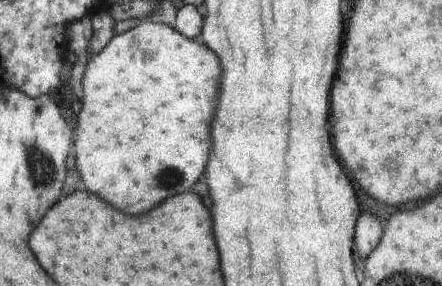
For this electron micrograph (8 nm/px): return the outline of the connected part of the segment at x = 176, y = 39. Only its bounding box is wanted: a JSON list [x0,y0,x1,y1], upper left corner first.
[76,21,222,214]

